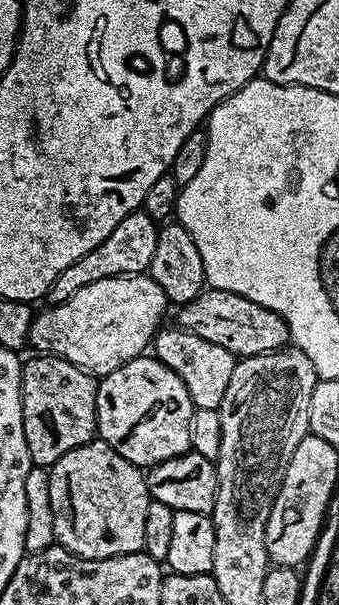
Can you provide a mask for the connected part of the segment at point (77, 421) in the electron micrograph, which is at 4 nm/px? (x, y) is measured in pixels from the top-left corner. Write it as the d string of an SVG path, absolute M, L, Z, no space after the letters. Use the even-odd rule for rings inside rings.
M40 354L23 363L20 372L22 392L22 428L26 432L26 448L33 466L52 467L66 452L97 437L97 379L65 358Z

